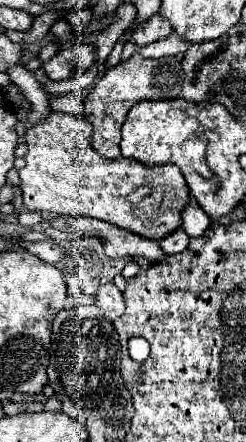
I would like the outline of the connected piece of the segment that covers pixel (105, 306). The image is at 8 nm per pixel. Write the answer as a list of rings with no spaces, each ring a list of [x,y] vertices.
[[[103,284],[99,290],[97,290],[97,296],[95,296],[95,304],[99,306],[99,310],[103,312],[103,318],[107,320],[117,320],[123,310],[125,310],[125,302],[123,302],[123,294],[117,290],[115,284]]]

